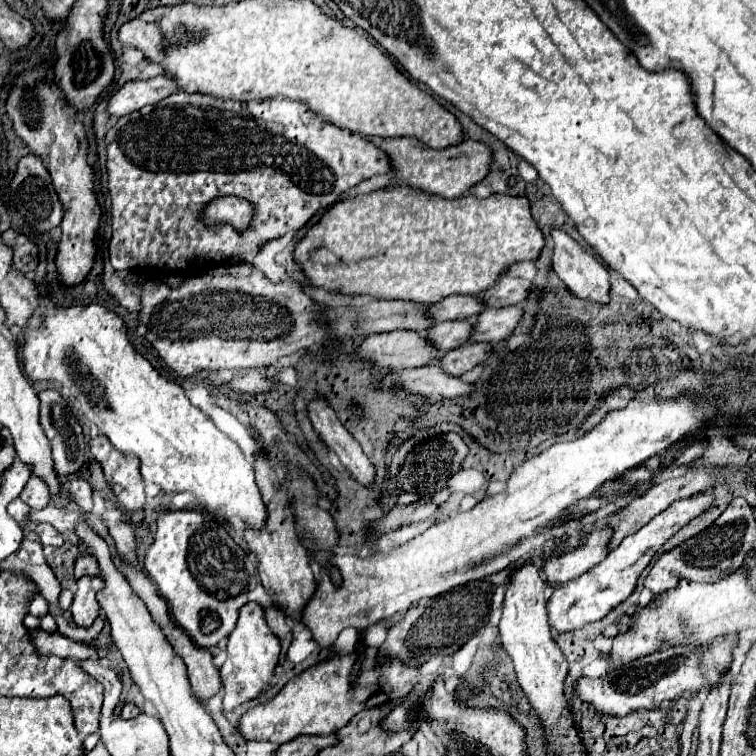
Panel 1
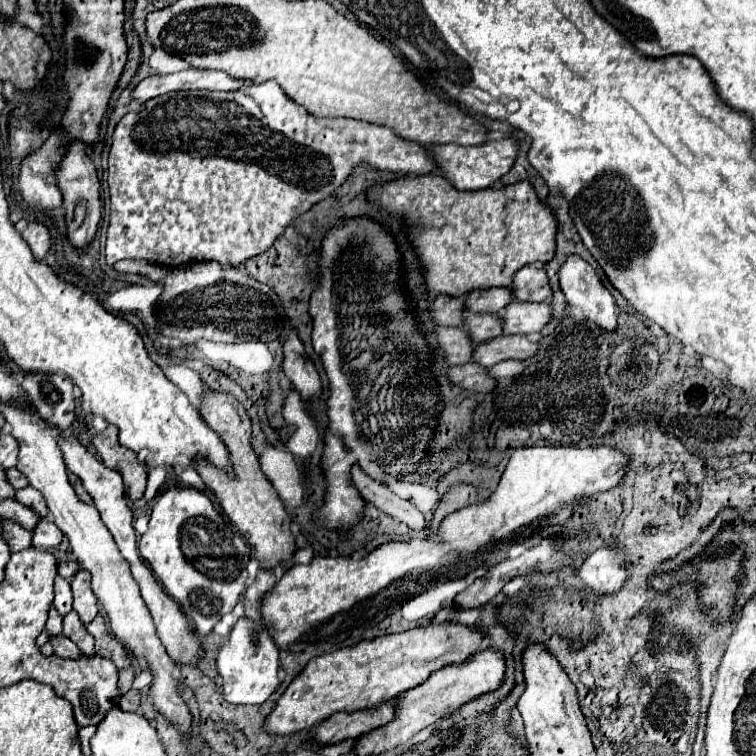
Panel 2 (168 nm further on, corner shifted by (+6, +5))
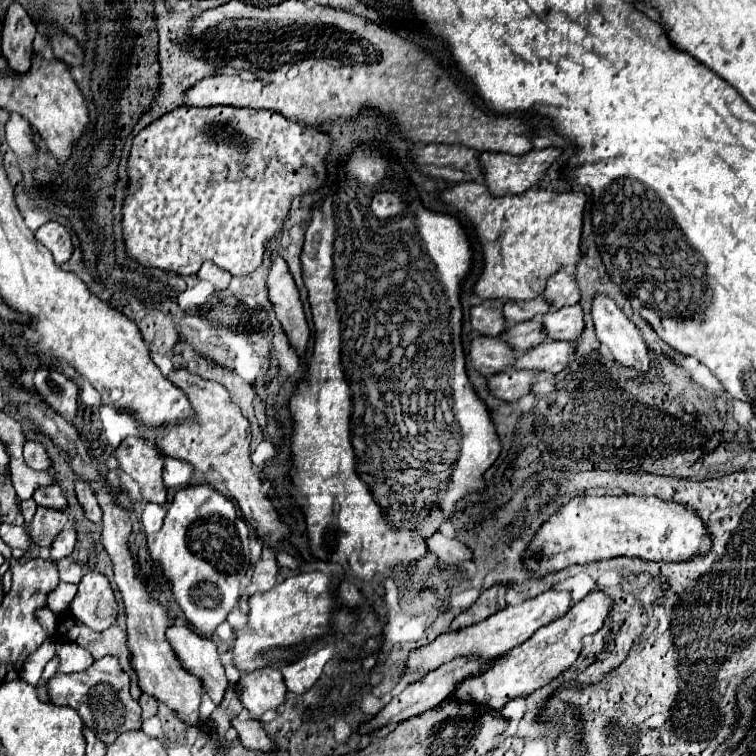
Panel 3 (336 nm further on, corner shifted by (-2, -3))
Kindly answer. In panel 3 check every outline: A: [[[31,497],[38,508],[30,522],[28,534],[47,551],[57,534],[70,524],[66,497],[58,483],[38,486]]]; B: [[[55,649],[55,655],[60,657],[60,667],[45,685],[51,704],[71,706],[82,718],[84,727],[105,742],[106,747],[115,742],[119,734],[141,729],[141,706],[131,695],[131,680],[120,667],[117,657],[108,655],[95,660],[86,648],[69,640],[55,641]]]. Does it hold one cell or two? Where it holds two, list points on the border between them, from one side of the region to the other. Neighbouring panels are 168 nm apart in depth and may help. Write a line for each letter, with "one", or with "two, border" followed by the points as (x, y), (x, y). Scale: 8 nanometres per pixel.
A: two, border (38, 506), (46, 505), (66, 510)
B: two, border (95, 661), (80, 671), (57, 672)

